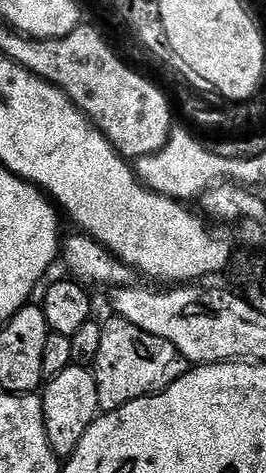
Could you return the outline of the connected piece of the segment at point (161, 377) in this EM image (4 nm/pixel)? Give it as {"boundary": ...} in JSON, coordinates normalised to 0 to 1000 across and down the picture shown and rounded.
{"boundary":[[[417,668],[406,681],[383,683],[383,691],[380,736],[365,742],[350,776],[376,869],[436,867],[519,841],[598,833],[703,789],[703,757],[680,753],[680,744],[665,744],[635,719],[530,702],[515,685],[485,685],[444,668]]]}

